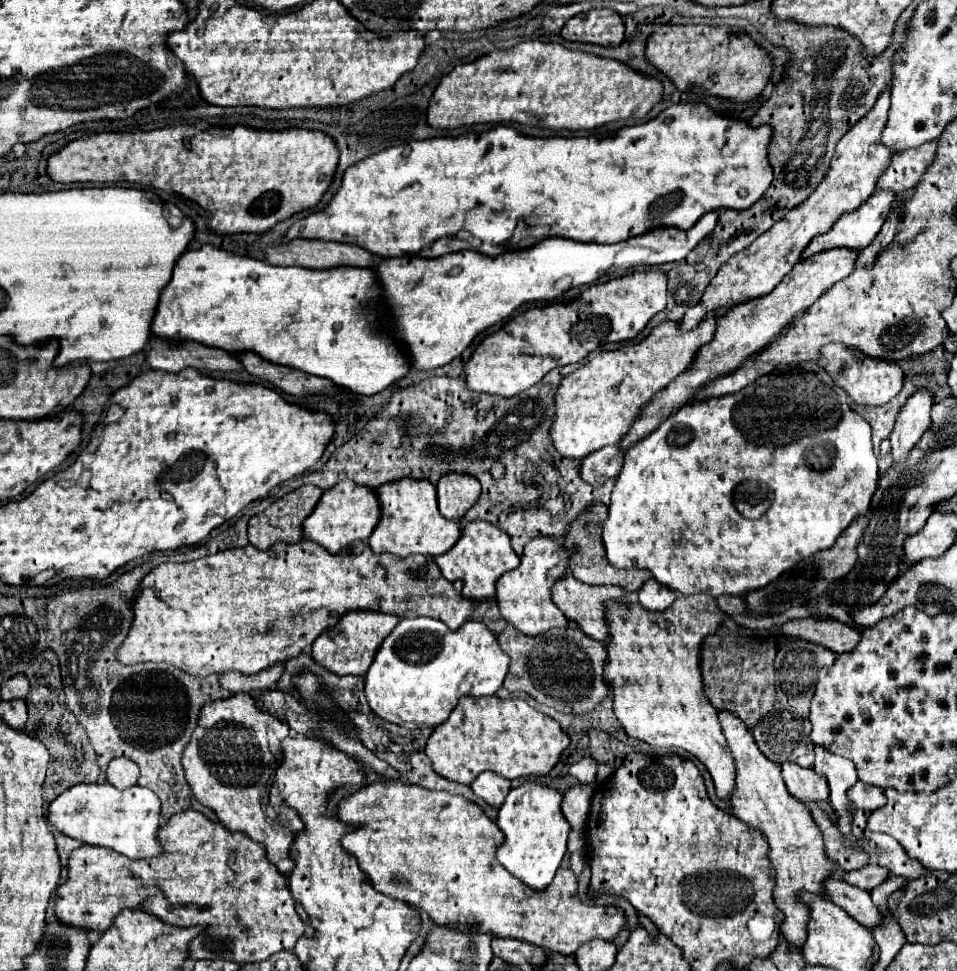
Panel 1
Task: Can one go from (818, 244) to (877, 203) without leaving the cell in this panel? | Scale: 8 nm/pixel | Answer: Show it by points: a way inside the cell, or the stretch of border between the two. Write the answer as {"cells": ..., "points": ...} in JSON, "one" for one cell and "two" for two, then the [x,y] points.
{"cells":"one","points":[[841,238],[874,212]]}

